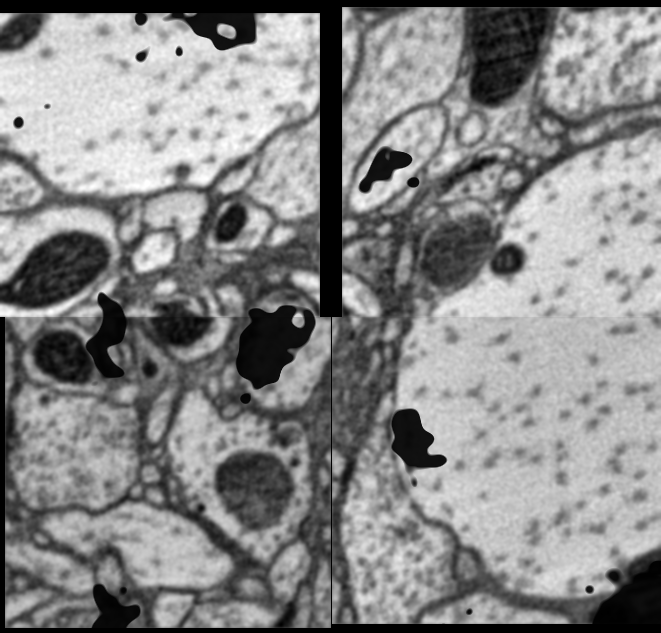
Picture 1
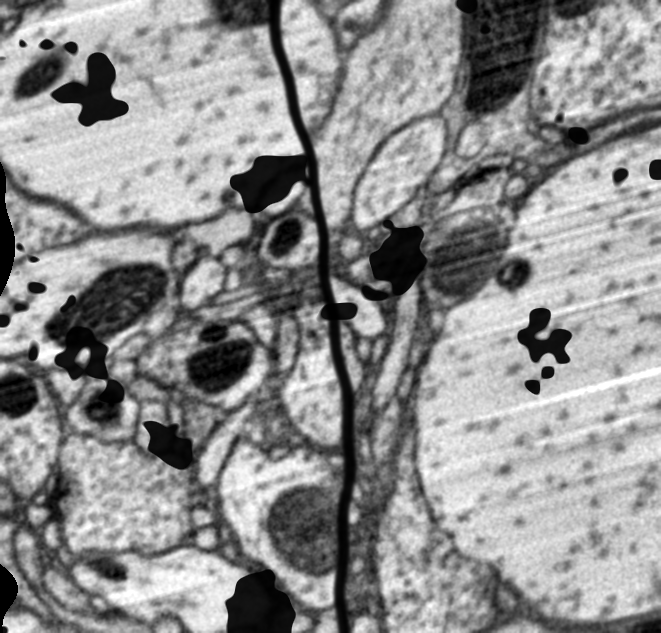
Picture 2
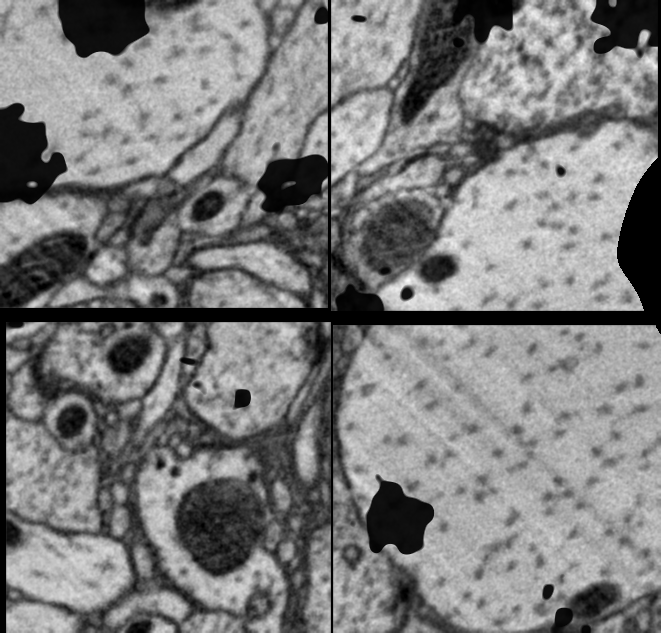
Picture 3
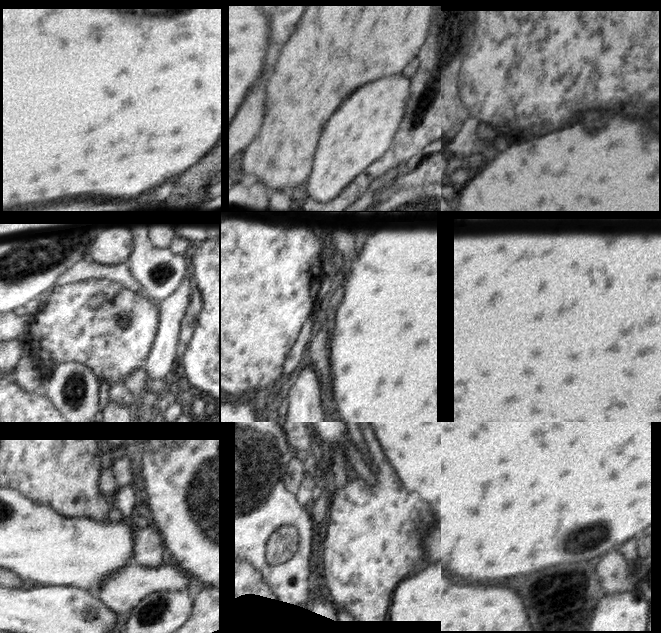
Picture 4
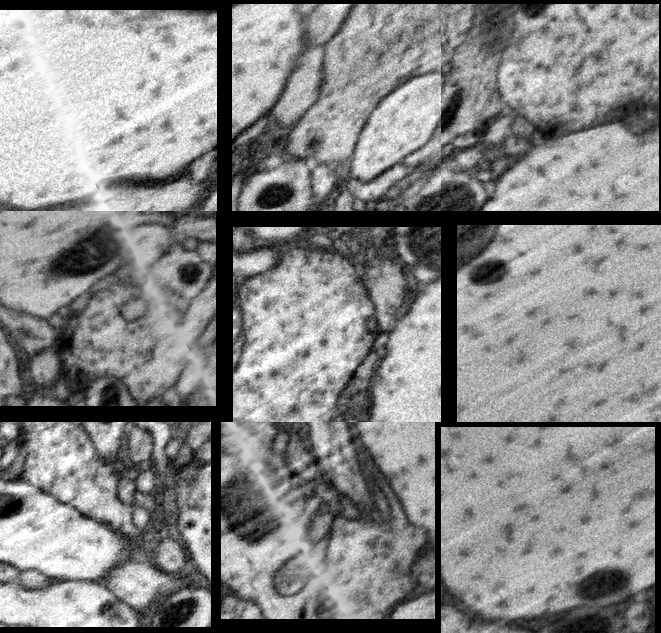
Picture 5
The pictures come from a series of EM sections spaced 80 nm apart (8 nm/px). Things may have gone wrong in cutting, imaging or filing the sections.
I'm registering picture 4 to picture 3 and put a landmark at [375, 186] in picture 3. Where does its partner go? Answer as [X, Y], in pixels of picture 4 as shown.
[390, 188]

